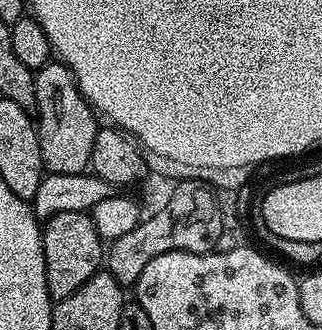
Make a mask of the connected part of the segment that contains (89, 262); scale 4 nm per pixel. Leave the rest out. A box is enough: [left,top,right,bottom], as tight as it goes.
[41,212,105,300]

